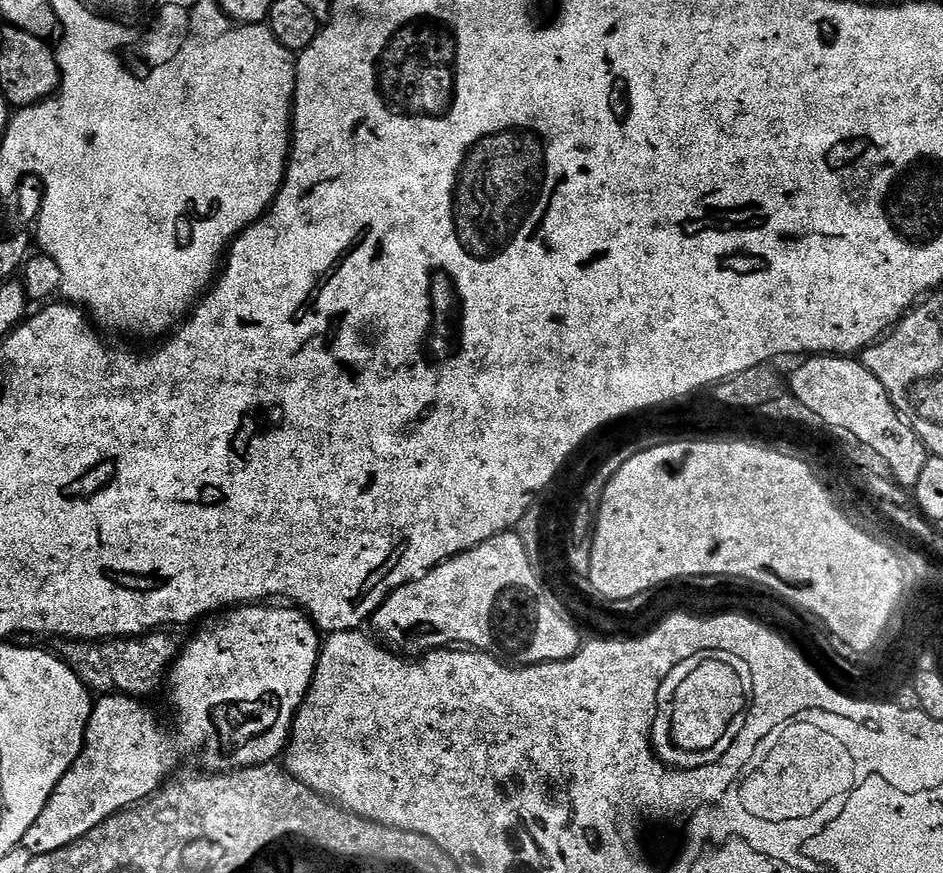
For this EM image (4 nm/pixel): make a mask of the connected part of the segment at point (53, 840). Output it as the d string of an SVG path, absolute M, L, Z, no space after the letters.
M261 602L225 611L208 622L213 624L205 623L205 628L189 644L183 645L166 677L167 691L172 691L176 728L163 728L143 699L123 694L101 695L92 706L84 749L62 782L58 782L54 794L50 794L38 822L26 830L23 848L33 856L41 856L81 840L114 813L159 792L175 773L172 771L179 766L180 759L193 760L212 774L279 761L288 746L292 721L312 685L322 647L322 633L307 612L295 606L276 606L272 602Z

